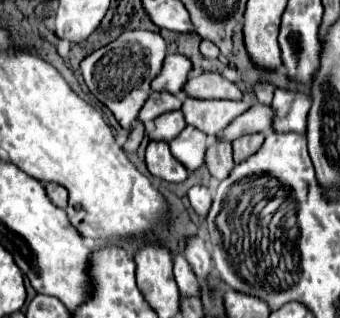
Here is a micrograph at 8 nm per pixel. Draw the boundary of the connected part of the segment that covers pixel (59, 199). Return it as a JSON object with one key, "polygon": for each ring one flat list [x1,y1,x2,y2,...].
{"polygon":[[44,183,44,189,46,189,46,195,50,197,50,201,52,201,56,207,60,207,60,209,66,207,68,193,66,193,66,189,64,189,62,185,56,185,56,183]]}

